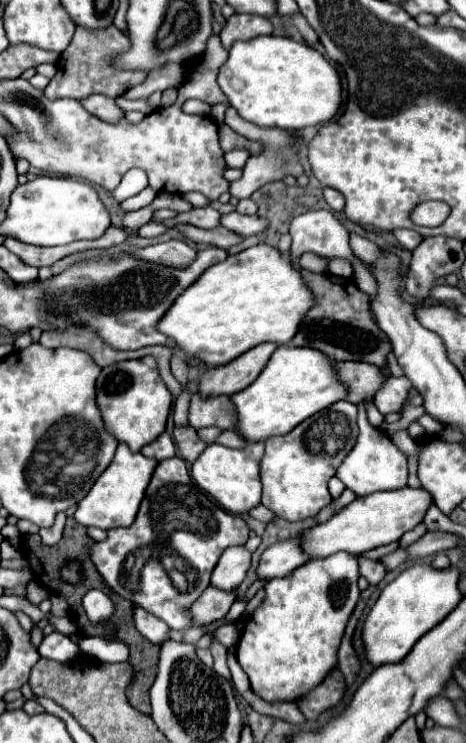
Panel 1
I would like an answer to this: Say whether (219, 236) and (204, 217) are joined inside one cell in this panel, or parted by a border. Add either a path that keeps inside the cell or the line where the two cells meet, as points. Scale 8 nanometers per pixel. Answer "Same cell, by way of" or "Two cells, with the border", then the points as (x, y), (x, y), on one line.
Two cells, with the border (175, 227), (175, 225), (178, 224), (191, 224), (197, 226), (198, 228), (203, 228), (204, 230), (211, 230), (212, 228), (217, 228), (221, 225)

